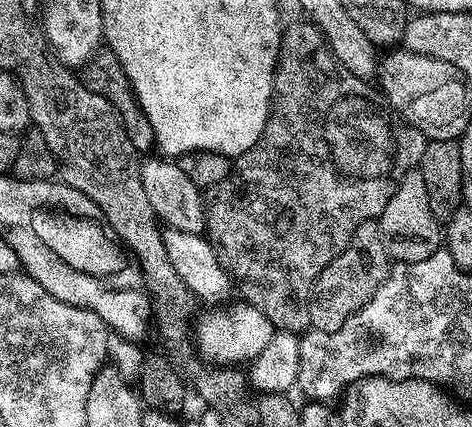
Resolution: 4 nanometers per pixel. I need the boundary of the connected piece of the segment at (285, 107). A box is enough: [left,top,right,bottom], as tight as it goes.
[204,18,398,334]

